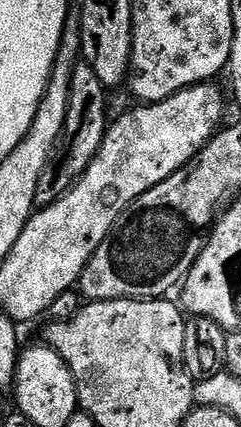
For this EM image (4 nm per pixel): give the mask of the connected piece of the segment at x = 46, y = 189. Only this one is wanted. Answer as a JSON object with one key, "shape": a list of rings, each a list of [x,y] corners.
{"shape":[[[87,62],[78,63],[73,70],[71,92],[69,93],[67,120],[61,136],[54,146],[53,154],[45,165],[36,188],[36,207],[50,206],[68,191],[85,174],[102,146],[102,140],[109,127],[107,120],[107,88]]]}

